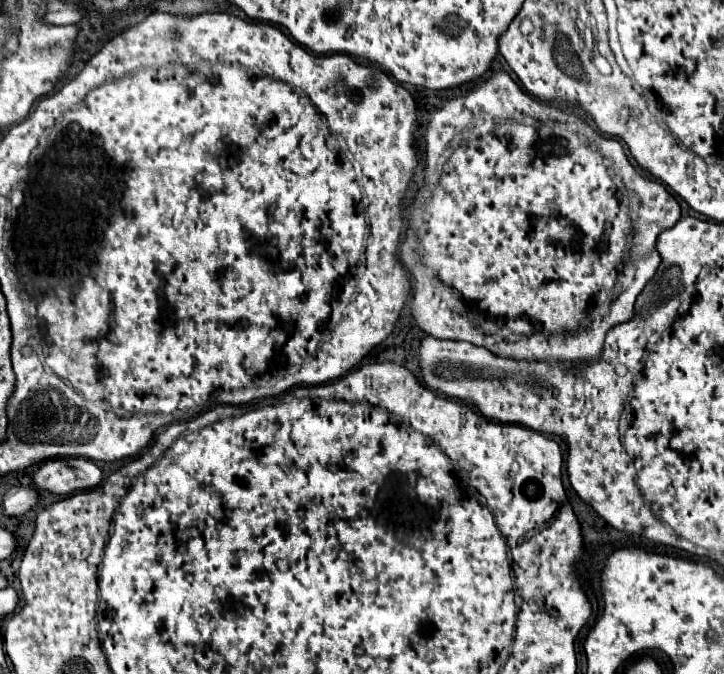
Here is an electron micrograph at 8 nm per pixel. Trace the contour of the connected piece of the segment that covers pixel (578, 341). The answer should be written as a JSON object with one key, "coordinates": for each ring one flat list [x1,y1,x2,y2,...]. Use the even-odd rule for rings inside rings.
{"coordinates":[[503,70,495,72,489,80,483,80,481,84,473,86,463,96,451,98,441,108,431,110,431,118,429,118,429,123,425,127,423,139,425,143,425,186,419,188,417,196,413,198,413,202,411,202,411,206,407,210,409,226,407,226,405,238,403,238,401,248,399,248,399,260,409,270,409,274,413,276,413,284,415,284,415,290,413,290,413,296,411,296,411,314,413,314,417,326,423,332,427,332,427,334,431,334,431,336,435,336,439,340,465,340,465,342,471,342,475,346,485,346,495,356,511,358,511,360,531,360,531,362,553,360,553,362,563,364,563,366,571,366,571,362,573,364,579,362,579,366,585,366,589,362,593,364,595,360,599,360,601,354,603,354,605,334,609,332,609,328,619,326,623,322,629,322,635,316,635,300,641,294,643,286,653,278,653,274,657,272,657,268,661,264,661,256,655,250,657,238,659,238,659,234,663,230,673,228,675,222,679,222,679,218,681,218,679,202,667,192,667,188,663,184,645,178,641,174,641,170,635,168,629,162,629,158,627,158,627,154,625,154,625,150,623,150,623,146,621,146,621,142,617,138,603,136,596,129,590,127,588,122,583,120,581,116,577,116,575,112,571,114,571,112,563,110,561,106,553,106,549,102,541,102,537,98,531,98],[579,126,583,128,583,132,589,138,579,134],[599,152,607,154,607,158,611,162,615,162,615,172,613,172,611,166,605,164,605,158],[615,174,619,174,623,178,623,182,627,182,627,186,631,186,631,190,641,198,641,207,632,226,631,216,629,216,629,196,621,194,621,190,619,190,619,186,615,182],[603,302,611,302,611,314,599,318,599,322,595,322,595,326,587,326,587,322,585,322,587,320,587,312,591,312,597,304,603,304],[485,318,495,318,495,320,499,318,499,322,503,322,499,326,501,328,507,326,507,330,513,336,517,336,519,340,503,342,503,336,481,334,481,326,483,326]]}

